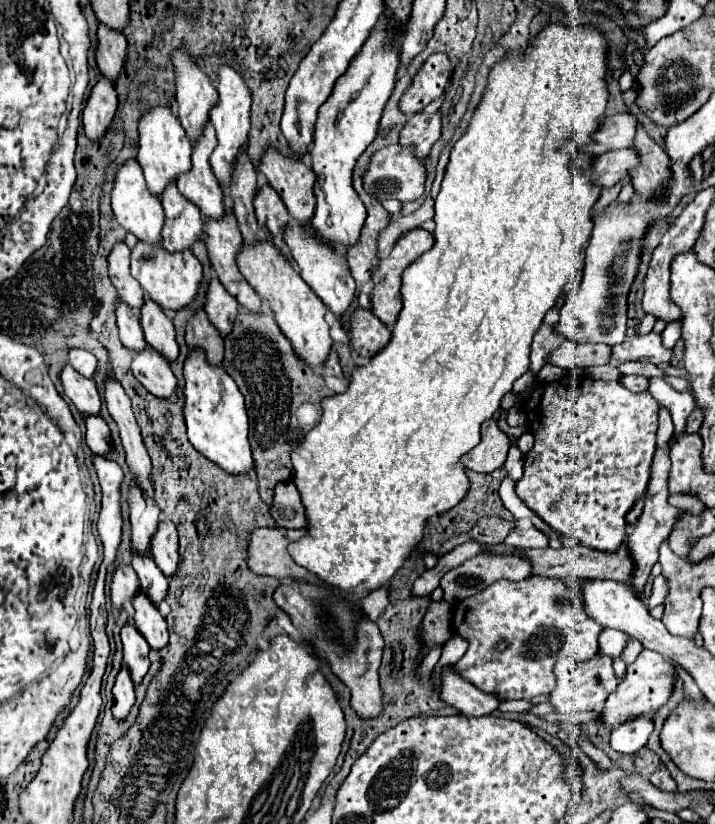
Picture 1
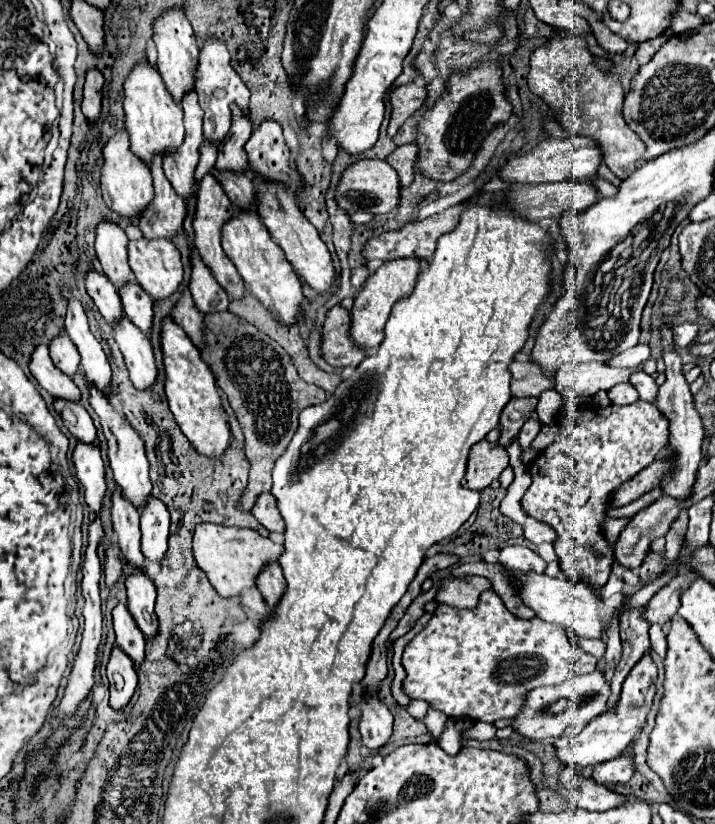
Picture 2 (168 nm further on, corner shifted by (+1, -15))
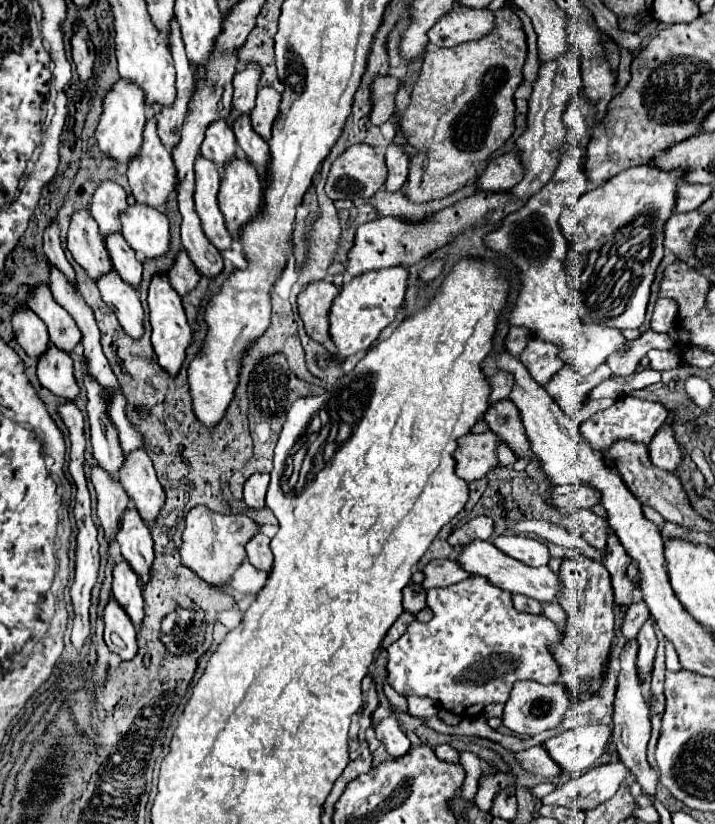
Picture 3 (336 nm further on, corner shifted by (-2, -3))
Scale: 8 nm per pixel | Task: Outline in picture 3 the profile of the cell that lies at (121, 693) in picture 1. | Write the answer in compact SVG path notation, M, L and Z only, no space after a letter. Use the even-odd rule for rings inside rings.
M109 598L107 606L103 608L103 622L105 622L105 642L111 652L119 654L121 660L131 660L137 654L137 640L135 640L135 626L123 608ZM113 638L119 638L123 646L117 646Z

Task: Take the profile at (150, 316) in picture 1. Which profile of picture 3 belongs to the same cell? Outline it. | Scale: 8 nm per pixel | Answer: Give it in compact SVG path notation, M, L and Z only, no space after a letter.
M115 232L115 236L105 236L105 244L111 256L113 268L119 272L119 276L123 276L123 280L133 288L139 288L143 268L135 250L129 248L129 244L123 240L123 234Z

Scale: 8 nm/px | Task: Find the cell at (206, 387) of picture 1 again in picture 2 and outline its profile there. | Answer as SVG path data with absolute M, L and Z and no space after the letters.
M166 318L162 332L162 350L164 350L164 366L166 366L166 396L168 406L196 452L208 458L220 458L232 438L230 430L230 412L224 404L222 392L212 376L208 364L204 364L200 350L192 344L192 340L180 332L172 318Z

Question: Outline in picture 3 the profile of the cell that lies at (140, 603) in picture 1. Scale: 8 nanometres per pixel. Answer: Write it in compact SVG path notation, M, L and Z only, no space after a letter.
M127 508L127 512L123 512L115 540L121 546L123 558L131 564L131 568L145 584L149 580L149 570L153 564L153 540L151 530L139 516L137 508Z

